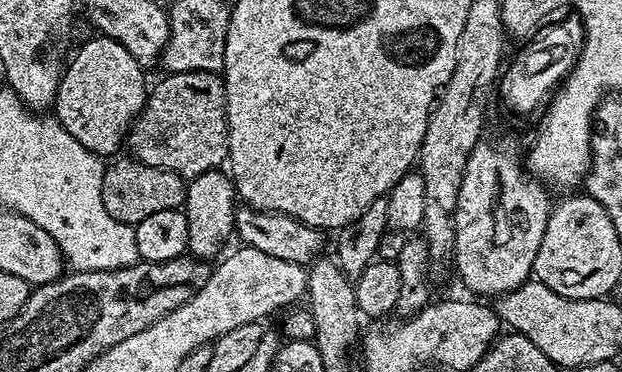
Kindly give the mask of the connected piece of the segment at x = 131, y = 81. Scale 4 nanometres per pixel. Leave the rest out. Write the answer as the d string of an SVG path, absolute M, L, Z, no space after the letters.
M101 33L95 34L95 36L95 39L88 40L87 43L84 44L83 47L71 57L70 64L68 62L65 64L62 72L62 79L58 83L58 92L56 93L56 97L54 98L52 104L52 111L57 120L62 123L64 129L66 129L68 133L70 133L72 137L76 139L76 141L80 141L80 143L84 145L86 149L101 157L114 157L121 152L118 151L121 149L121 147L123 150L124 144L127 142L130 133L131 125L134 124L138 114L144 109L144 105L146 104L146 96L148 94L148 82L146 83L146 75L144 72L142 72L145 71L143 64L138 63L136 61L136 57L132 57L132 53L128 53L128 49L124 49L124 45L120 45L115 39L110 39L107 37L107 35Z

